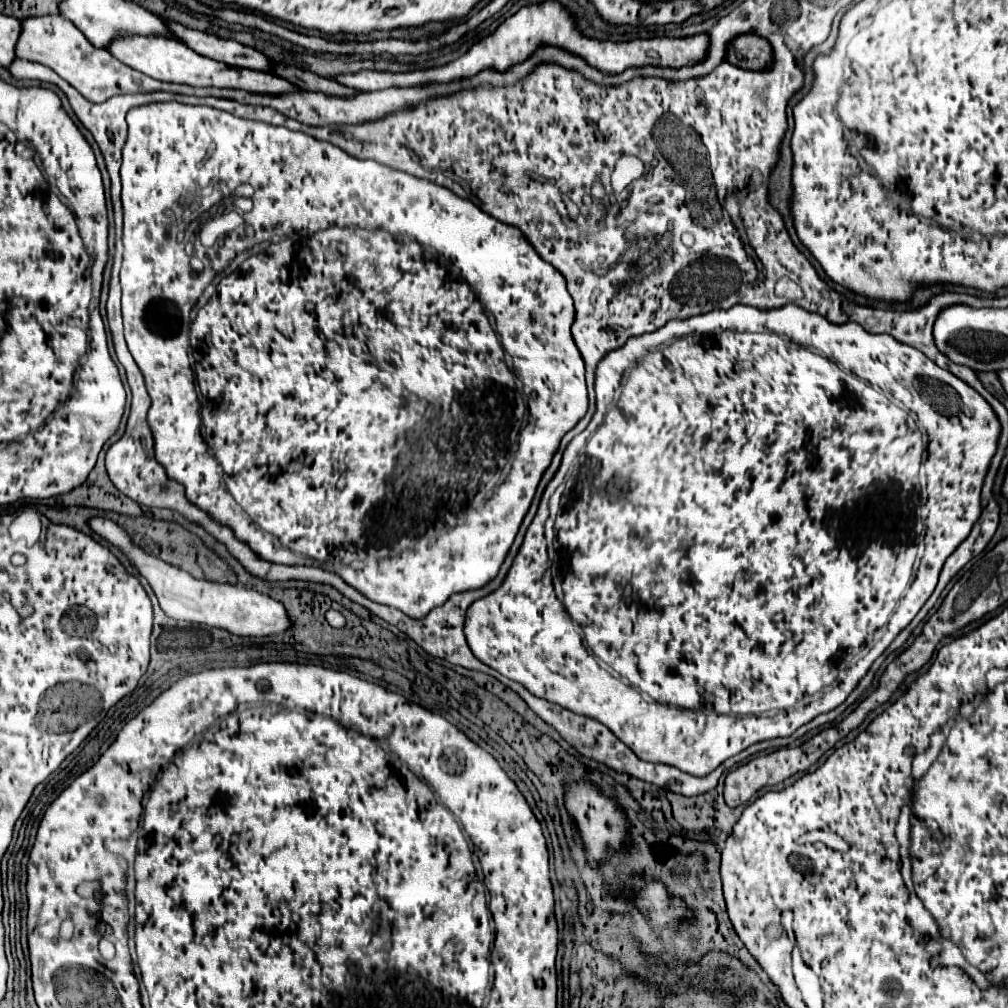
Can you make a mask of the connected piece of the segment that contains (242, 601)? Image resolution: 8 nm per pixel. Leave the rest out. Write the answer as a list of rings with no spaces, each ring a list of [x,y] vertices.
[[[101,517],[91,519],[91,529],[95,533],[99,533],[101,537],[105,537],[107,541],[111,541],[113,545],[121,547],[129,555],[131,563],[151,583],[161,609],[177,621],[199,623],[199,625],[209,625],[209,627],[223,627],[235,635],[271,635],[271,633],[287,631],[291,627],[285,607],[267,595],[261,595],[253,589],[245,589],[245,587],[237,587],[237,585],[199,581],[199,579],[191,577],[189,573],[141,551],[137,545],[131,543],[129,535],[117,523],[113,523],[109,519],[101,519]]]

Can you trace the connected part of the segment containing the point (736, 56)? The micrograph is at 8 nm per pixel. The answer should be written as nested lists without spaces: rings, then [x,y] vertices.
[[[747,33],[737,37],[727,49],[727,61],[741,69],[763,71],[773,63],[773,49],[767,39]]]

